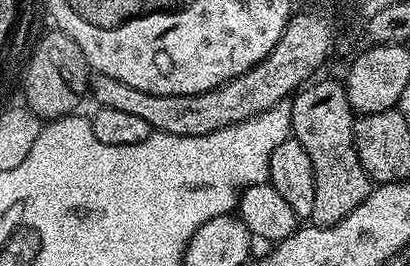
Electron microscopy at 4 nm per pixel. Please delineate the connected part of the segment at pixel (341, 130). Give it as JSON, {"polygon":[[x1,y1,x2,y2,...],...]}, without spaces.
{"polygon":[[340,81,317,82,306,85,291,98,291,134,303,144,307,156,311,156,311,168,315,168,315,201,311,207,311,222,314,226,334,226,343,220,343,216,351,216,363,200,374,188,374,181,363,168,359,160,359,152,355,144,353,124,355,115,351,104,347,100,347,92]]}

